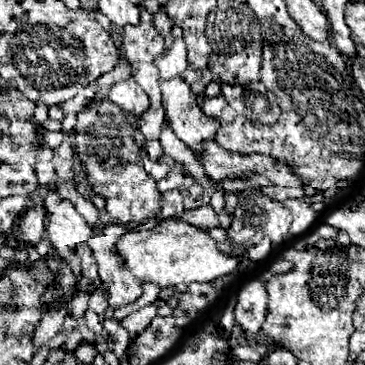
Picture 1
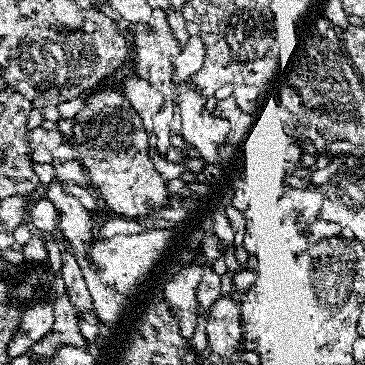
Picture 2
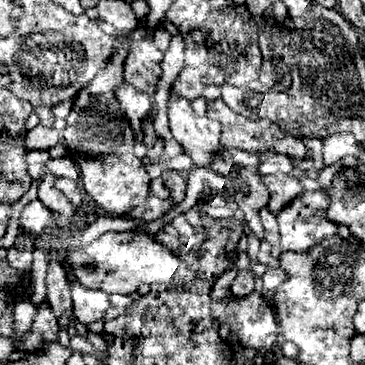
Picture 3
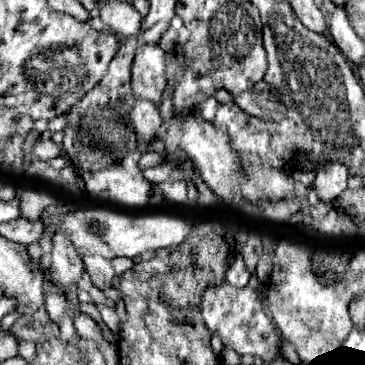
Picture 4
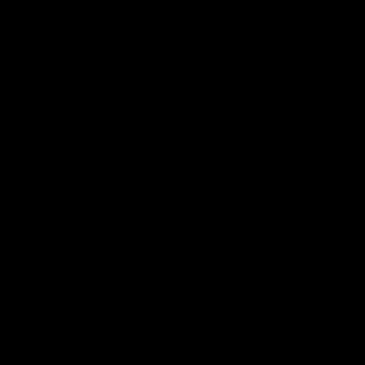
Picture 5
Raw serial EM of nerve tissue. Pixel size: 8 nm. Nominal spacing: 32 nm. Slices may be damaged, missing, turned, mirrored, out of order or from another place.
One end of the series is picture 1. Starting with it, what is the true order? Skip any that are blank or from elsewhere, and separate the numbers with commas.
1, 2, 3, 4

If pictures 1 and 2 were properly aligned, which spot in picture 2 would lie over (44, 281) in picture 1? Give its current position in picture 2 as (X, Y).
(28, 285)

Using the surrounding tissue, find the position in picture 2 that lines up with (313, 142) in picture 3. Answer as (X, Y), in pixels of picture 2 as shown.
(308, 145)

